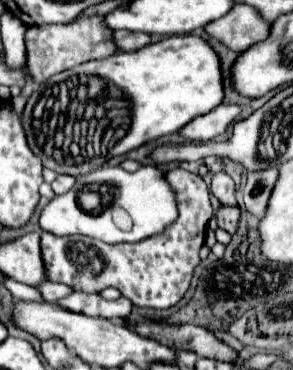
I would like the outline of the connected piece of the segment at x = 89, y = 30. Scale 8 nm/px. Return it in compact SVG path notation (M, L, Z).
M81 18L73 24L47 24L47 26L31 26L25 34L27 44L27 66L35 78L35 82L45 82L51 76L73 68L77 64L107 58L115 52L115 44L111 40L111 30L103 28L103 18Z

